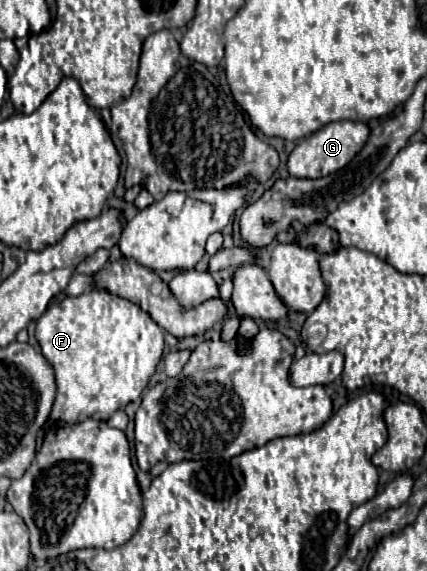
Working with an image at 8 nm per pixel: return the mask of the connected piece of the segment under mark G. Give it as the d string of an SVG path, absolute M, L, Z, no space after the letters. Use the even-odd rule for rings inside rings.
M337 121L321 127L315 131L311 137L305 137L291 153L287 159L287 171L291 177L301 177L301 179L317 179L325 177L329 173L335 173L343 169L365 145L369 137L369 127L365 123L355 123L355 121Z

